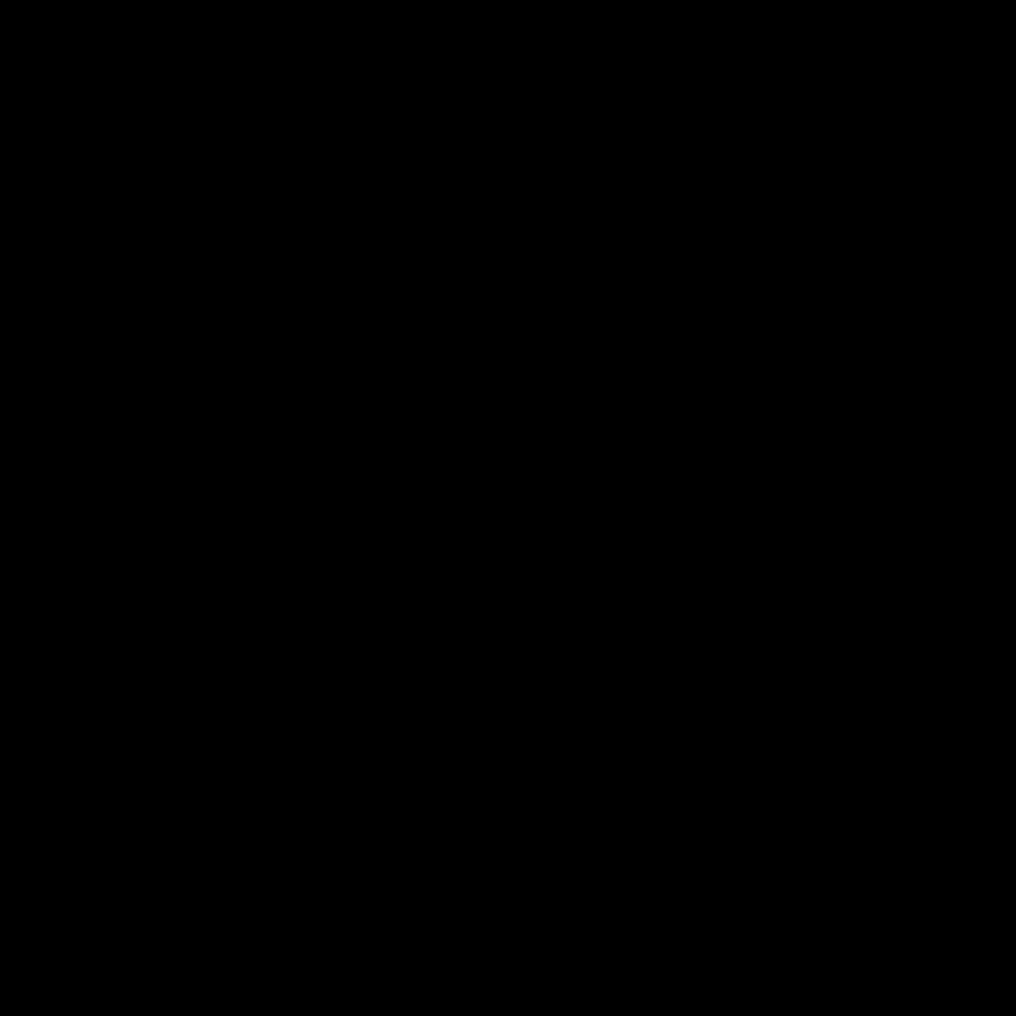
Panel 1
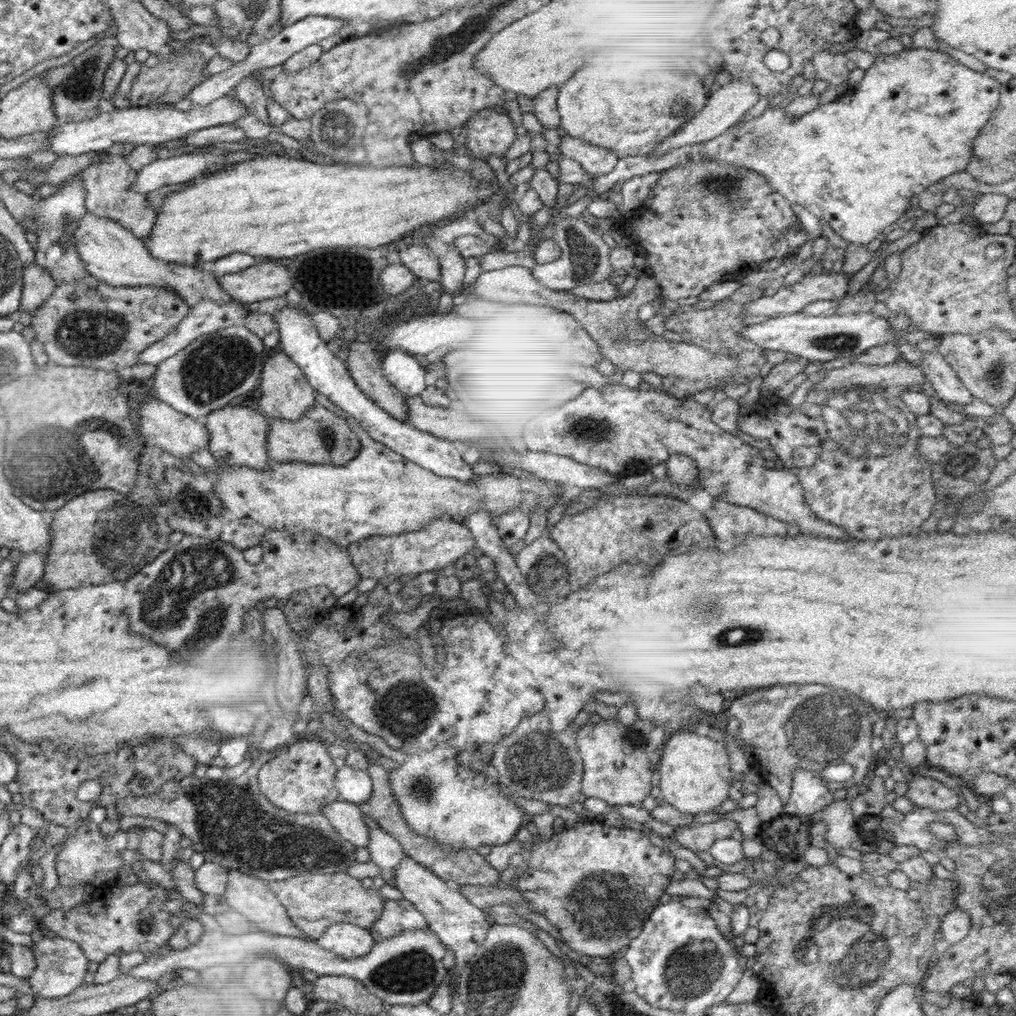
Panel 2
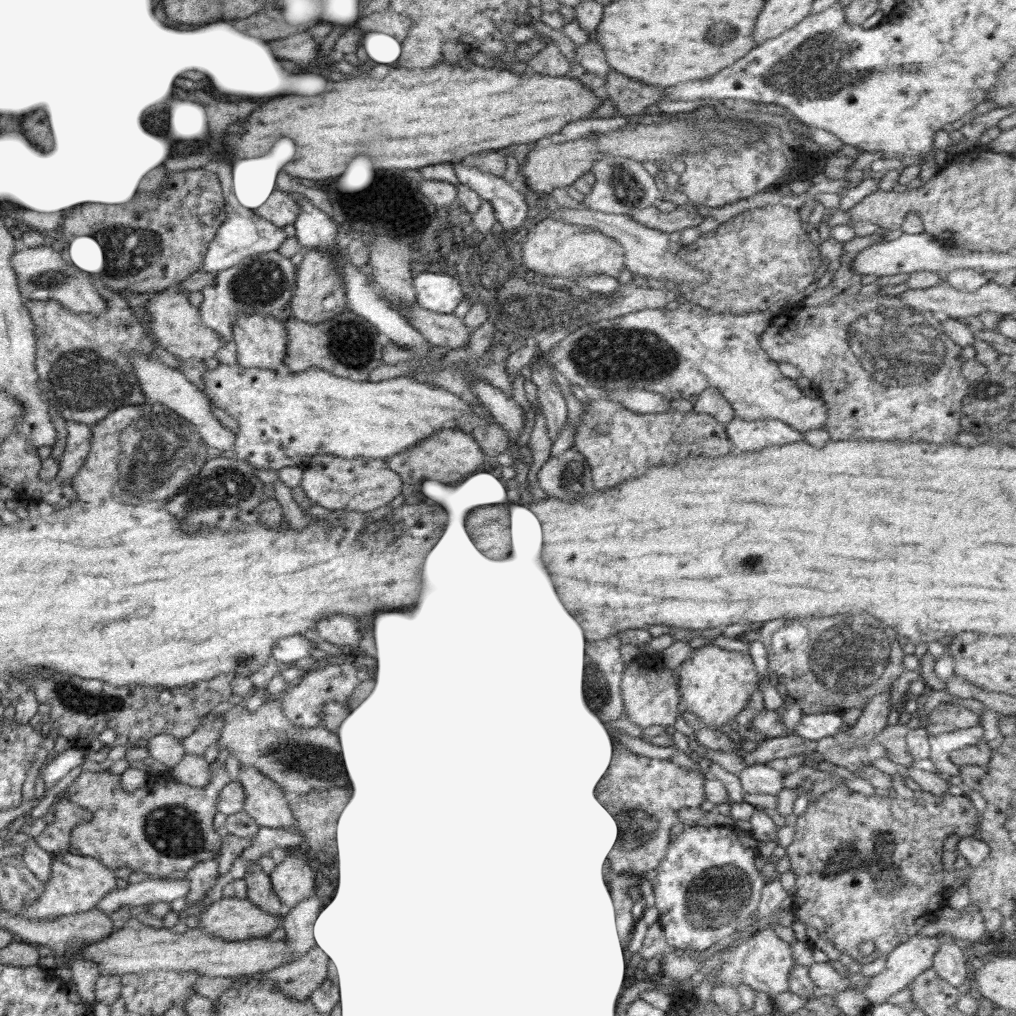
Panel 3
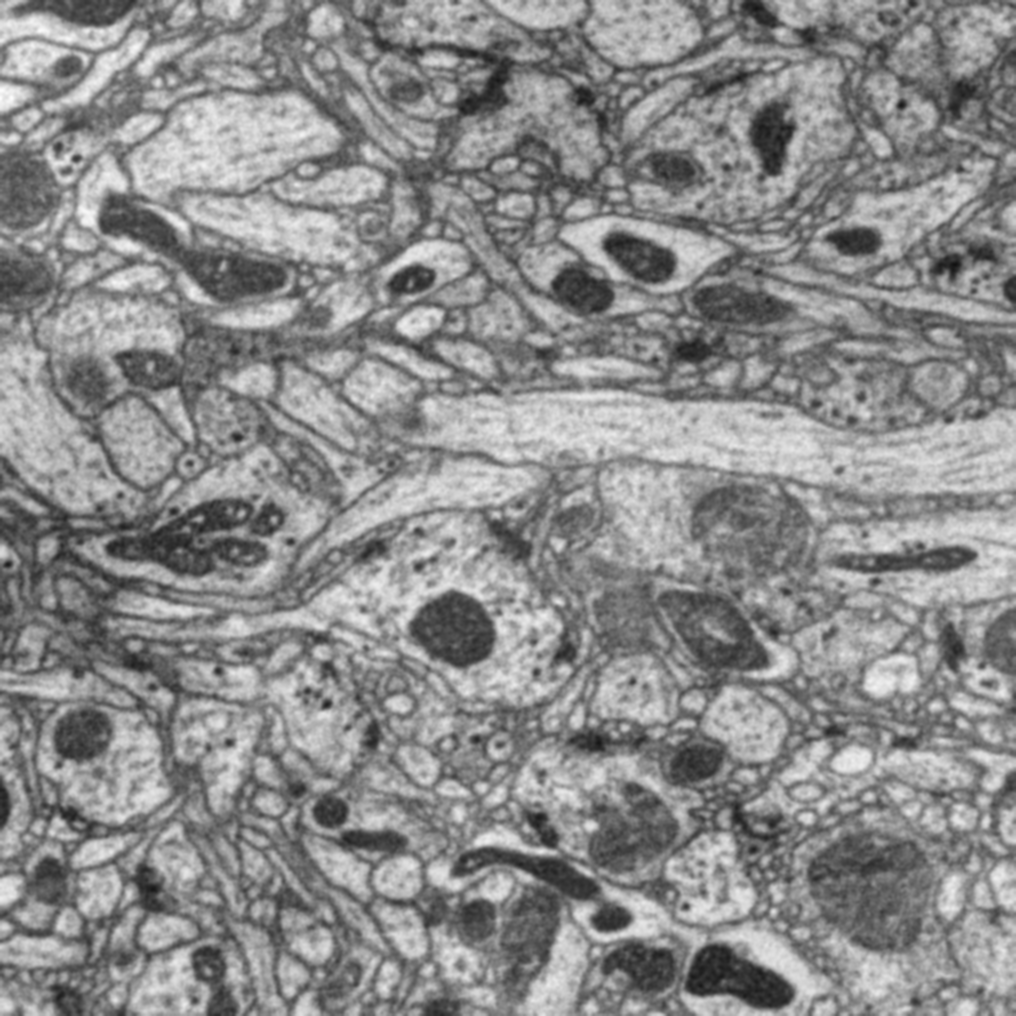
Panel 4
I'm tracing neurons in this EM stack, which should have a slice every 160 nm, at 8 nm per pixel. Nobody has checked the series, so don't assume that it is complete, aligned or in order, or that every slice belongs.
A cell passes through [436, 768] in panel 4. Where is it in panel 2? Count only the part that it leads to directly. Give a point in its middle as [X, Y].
[348, 821]

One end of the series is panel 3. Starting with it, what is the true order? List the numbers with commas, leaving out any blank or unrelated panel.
3, 2, 4

